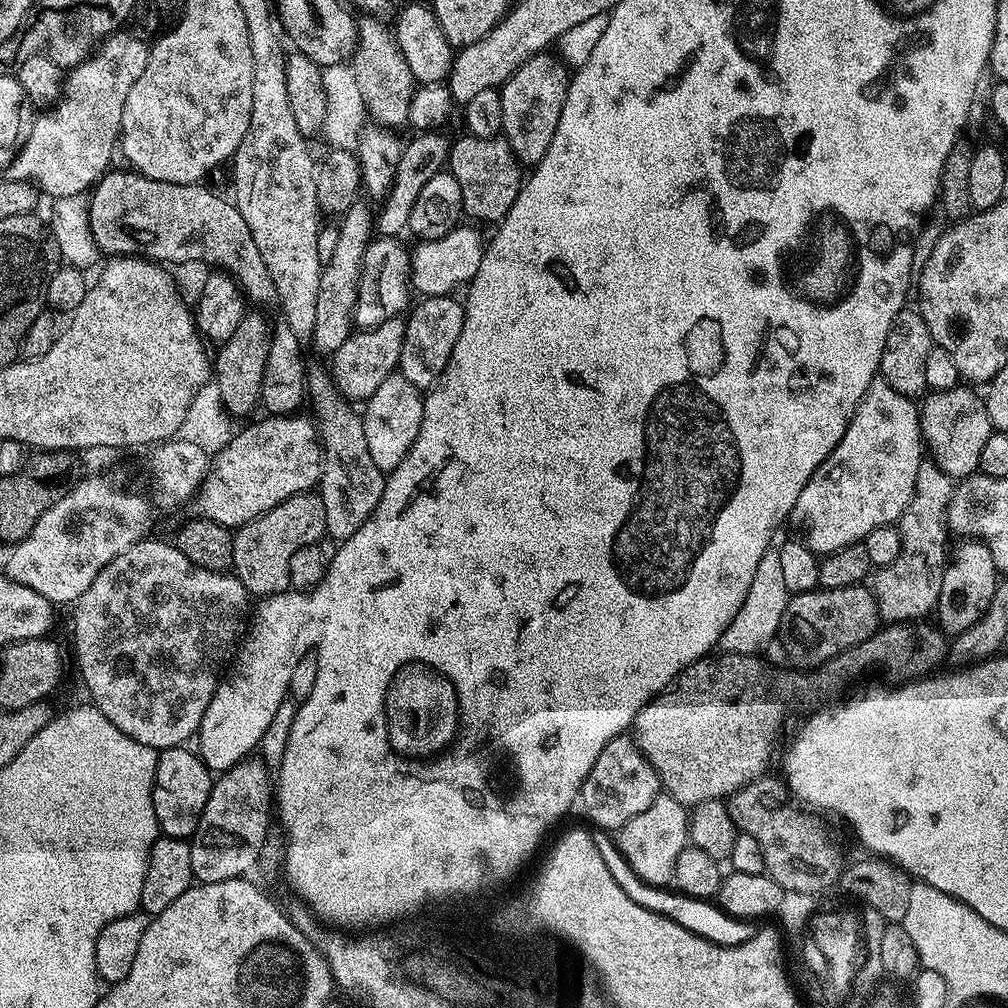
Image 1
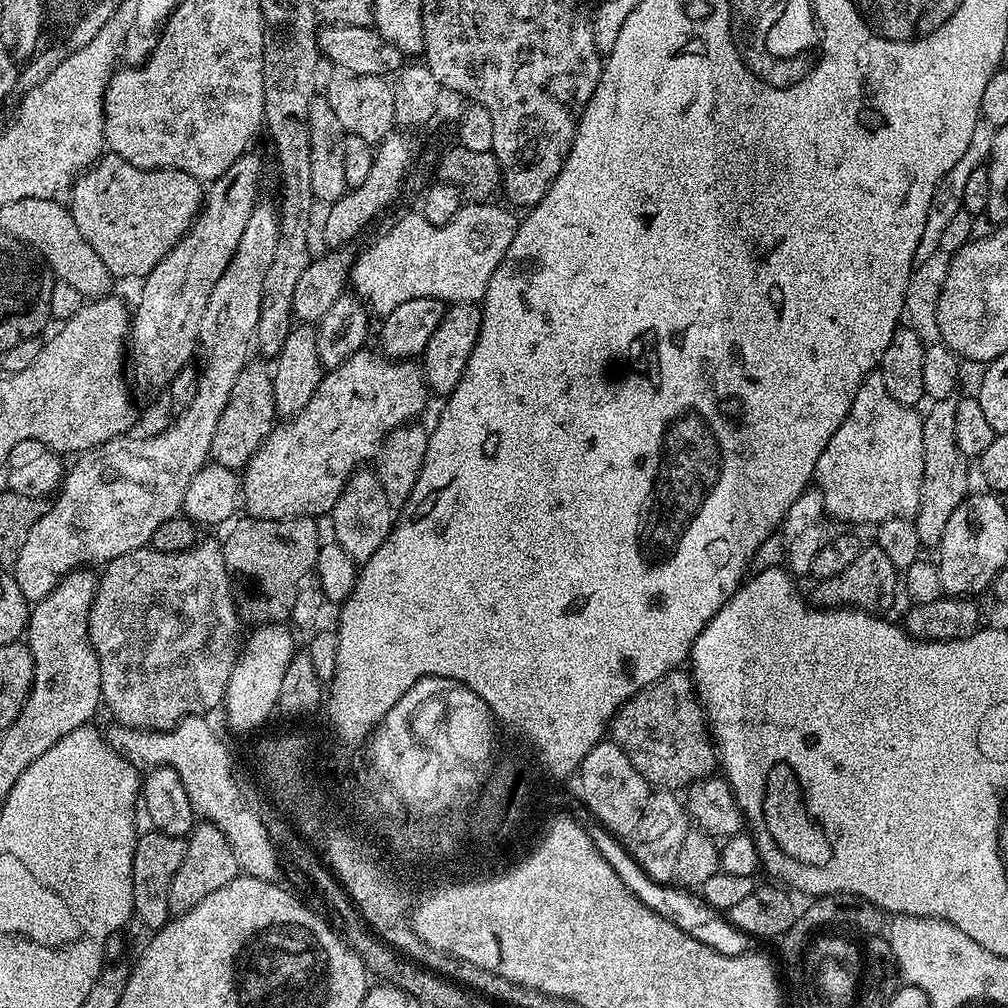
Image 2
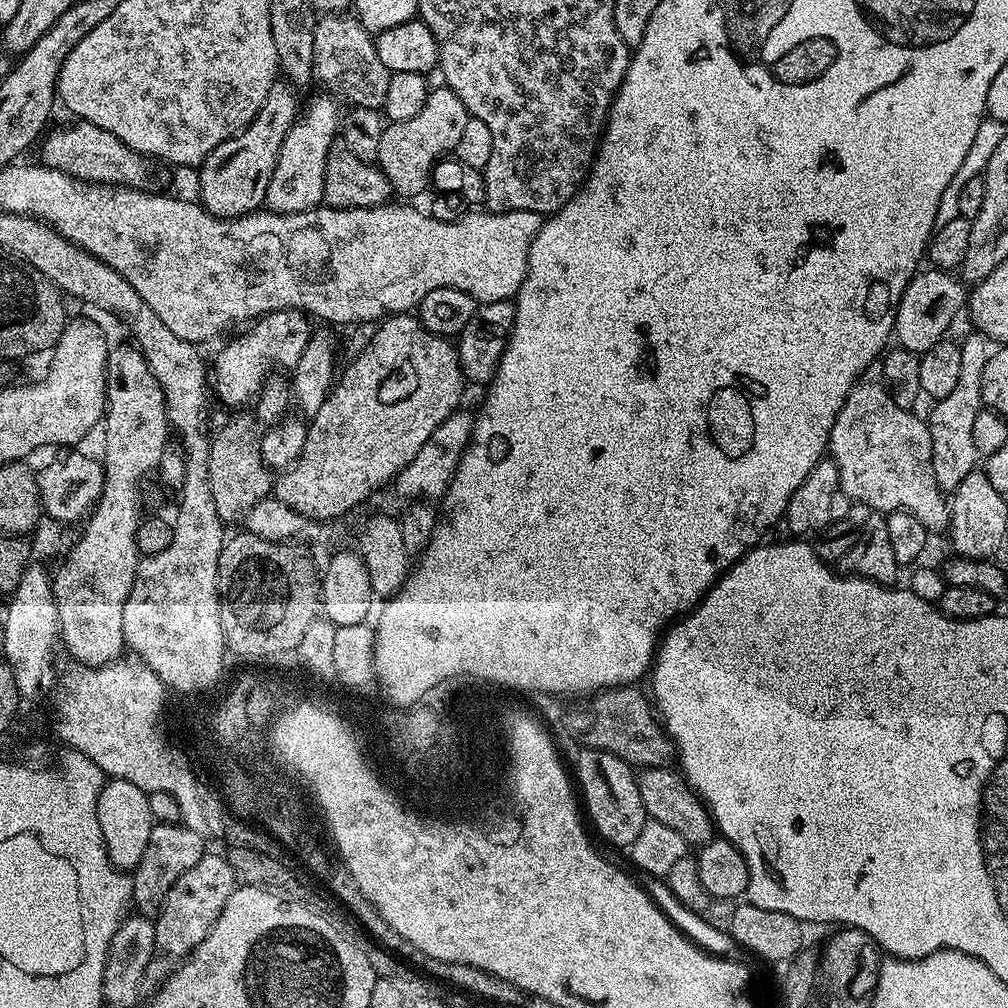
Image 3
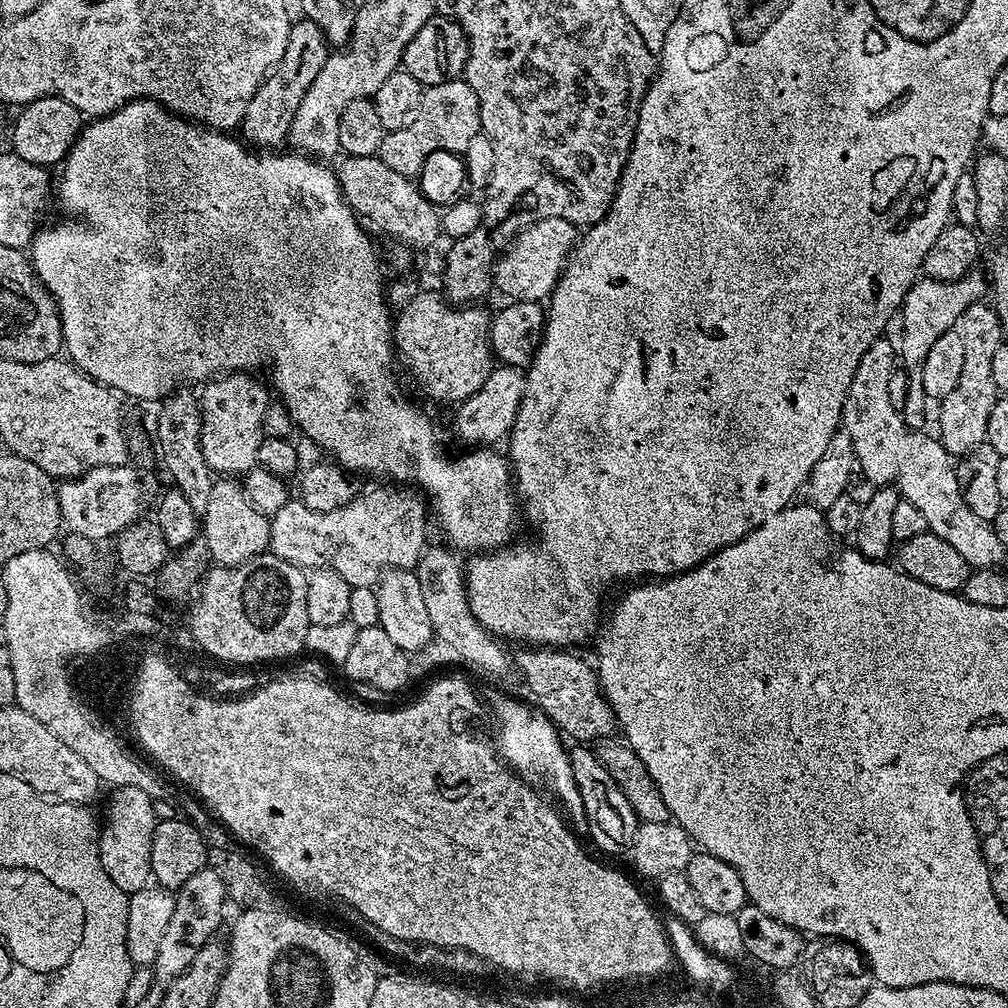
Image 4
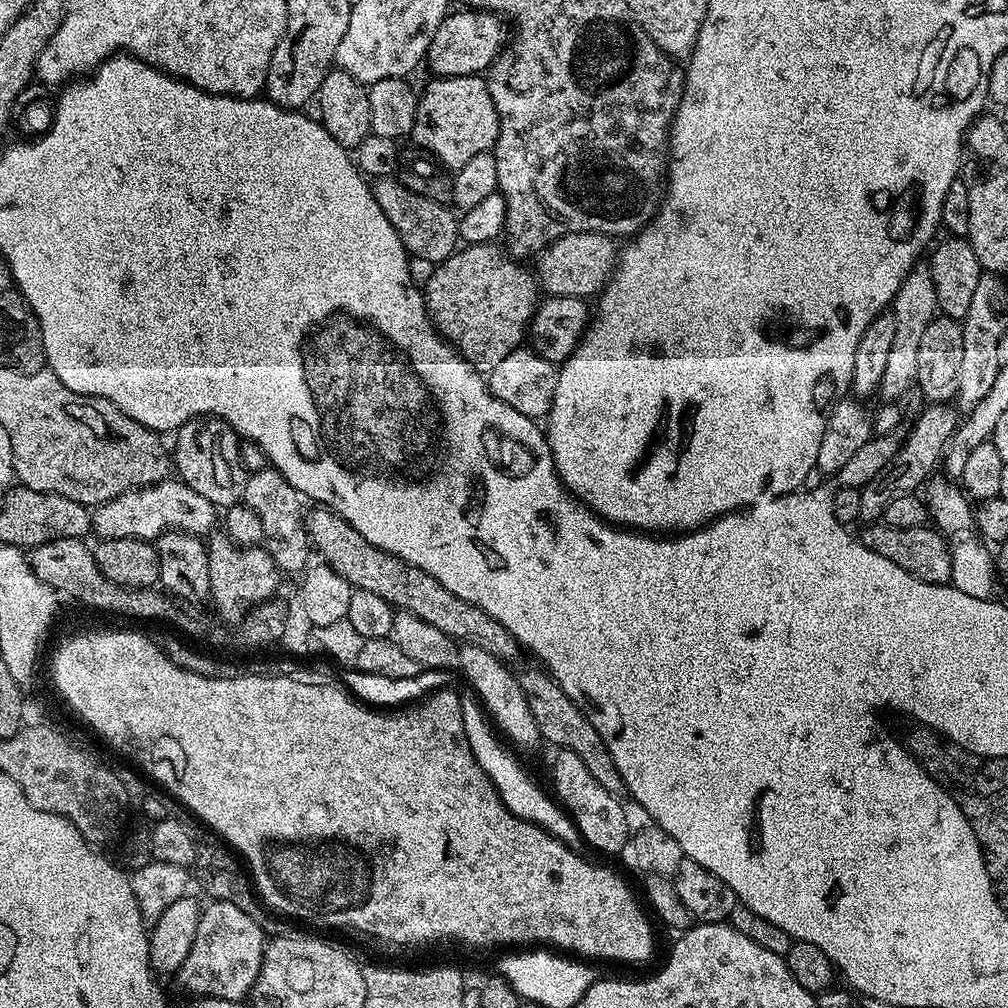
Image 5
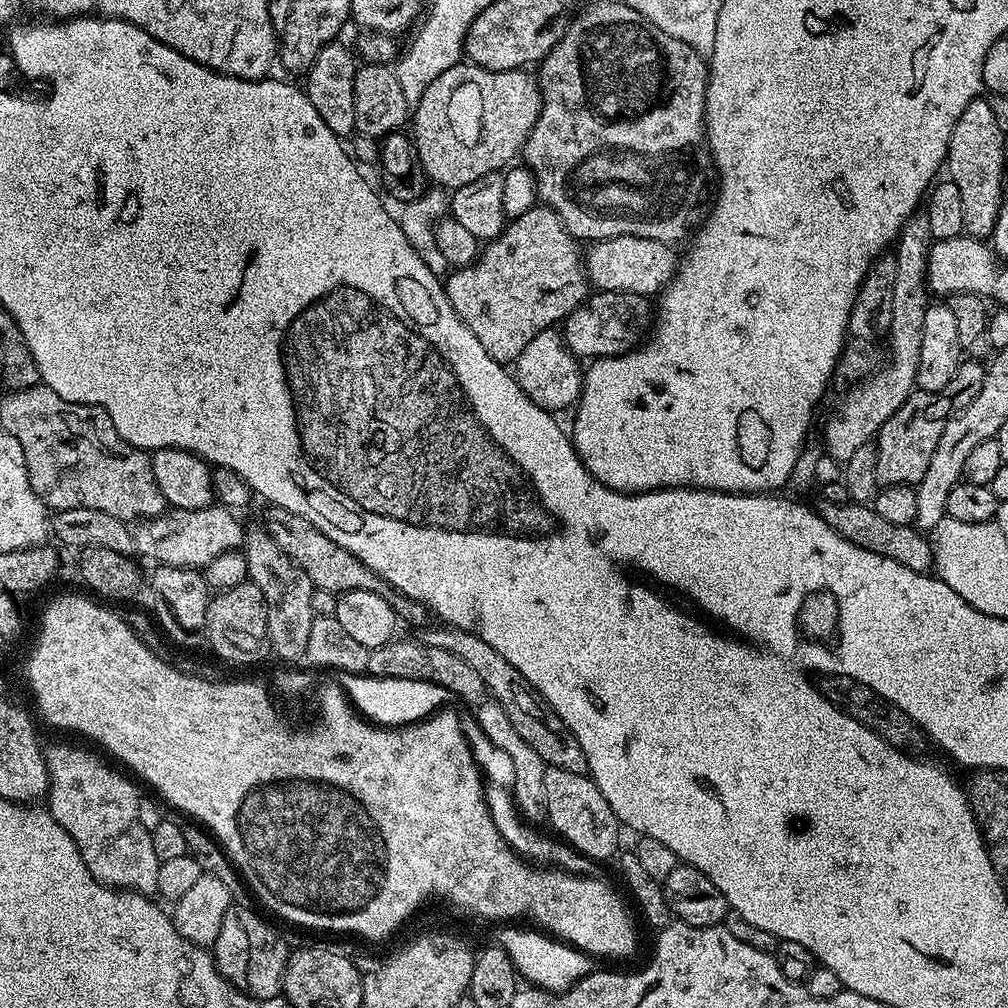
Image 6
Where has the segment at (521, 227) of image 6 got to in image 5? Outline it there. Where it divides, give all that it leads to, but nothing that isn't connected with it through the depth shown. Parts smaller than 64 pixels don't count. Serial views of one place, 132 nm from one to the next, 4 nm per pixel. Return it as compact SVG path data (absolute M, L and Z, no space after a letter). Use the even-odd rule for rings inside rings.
M493 242L491 244L469 244L461 247L459 250L452 253L451 256L445 258L442 263L435 265L430 280L423 286L424 304L428 308L428 319L432 321L437 332L481 374L487 374L494 370L494 366L498 366L498 362L502 362L502 358L506 358L506 354L513 352L515 348L521 347L525 343L526 333L529 324L532 322L532 316L536 313L536 306L538 303L538 280L535 275L532 276L523 268L519 259L513 258L503 247L500 249L499 243Z

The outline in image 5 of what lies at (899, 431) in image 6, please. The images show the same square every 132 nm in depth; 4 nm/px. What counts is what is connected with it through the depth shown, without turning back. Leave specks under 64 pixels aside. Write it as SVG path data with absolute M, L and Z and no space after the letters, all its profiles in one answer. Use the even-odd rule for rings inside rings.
M951 403L928 404L921 408L919 416L911 421L912 429L907 429L904 445L898 450L896 457L870 482L860 489L860 520L876 522L881 519L886 510L886 502L893 498L911 496L917 491L916 487L923 485L933 475L932 472L941 463L946 445L958 425L958 412Z

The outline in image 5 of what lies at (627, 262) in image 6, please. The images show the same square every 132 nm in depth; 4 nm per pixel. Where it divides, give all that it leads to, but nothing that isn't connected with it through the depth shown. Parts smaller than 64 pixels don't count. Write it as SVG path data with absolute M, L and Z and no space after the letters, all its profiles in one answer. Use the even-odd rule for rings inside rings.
M575 232L553 240L543 252L539 253L540 272L538 284L545 288L548 296L578 296L592 298L608 282L612 269L618 259L618 244L613 237L600 232Z

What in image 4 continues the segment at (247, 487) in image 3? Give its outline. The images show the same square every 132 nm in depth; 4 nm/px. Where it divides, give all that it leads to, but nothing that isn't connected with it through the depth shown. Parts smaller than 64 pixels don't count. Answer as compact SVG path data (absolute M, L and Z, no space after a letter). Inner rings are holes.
M220 478L213 483L210 499L206 501L206 510L202 514L202 539L213 565L232 568L268 551L270 520L254 510L243 487L235 479Z

